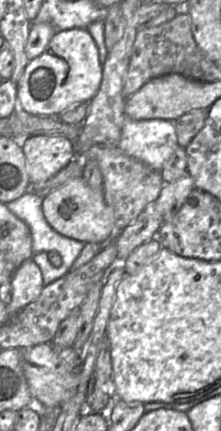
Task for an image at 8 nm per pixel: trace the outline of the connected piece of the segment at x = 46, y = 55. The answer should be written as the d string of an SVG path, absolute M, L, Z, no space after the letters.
M87 29L57 31L45 51L29 61L17 82L18 107L31 115L59 116L64 111L90 102L102 81L98 47Z

